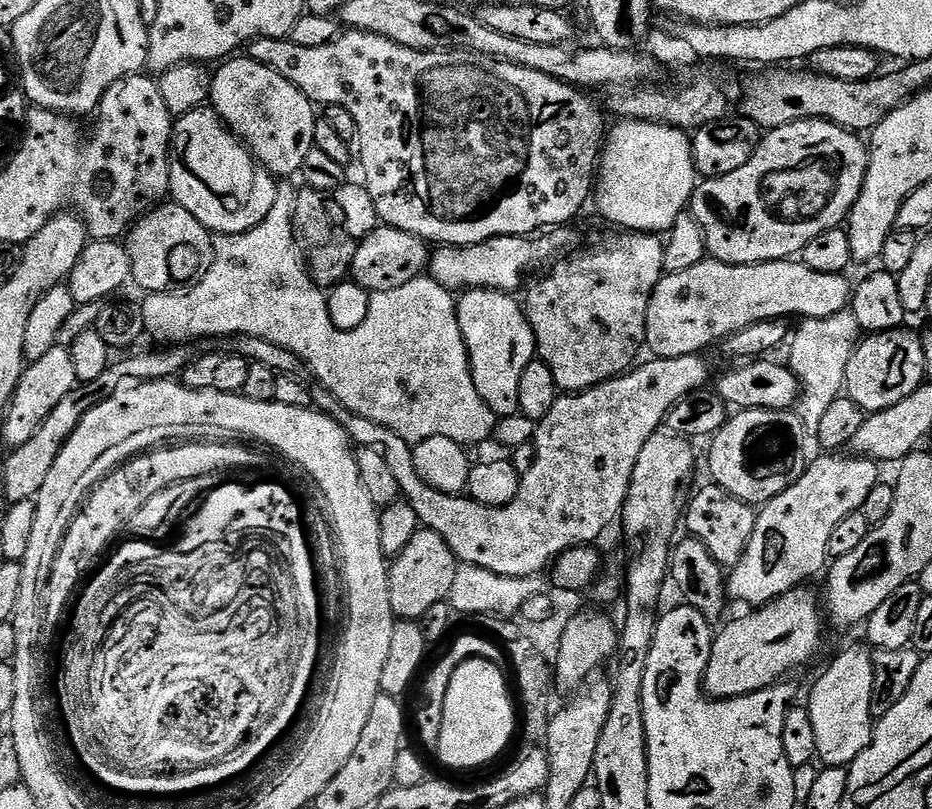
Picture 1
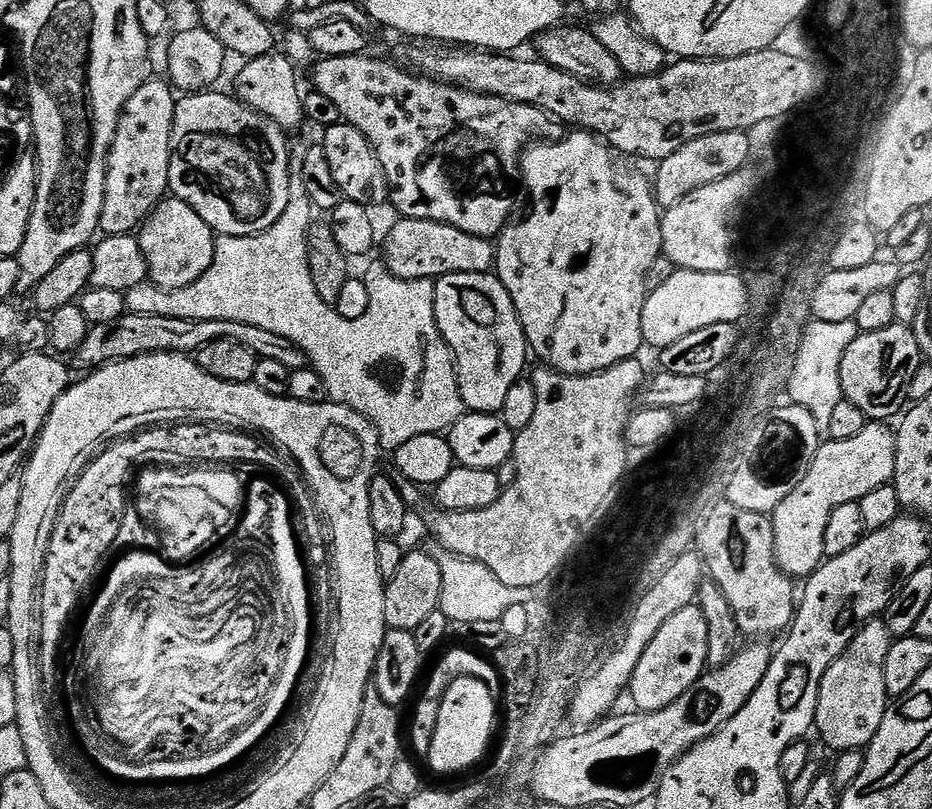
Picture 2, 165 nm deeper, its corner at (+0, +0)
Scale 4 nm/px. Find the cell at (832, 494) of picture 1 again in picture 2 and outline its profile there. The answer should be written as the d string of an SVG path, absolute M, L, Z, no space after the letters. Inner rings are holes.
M868 422L855 438L821 443L806 478L802 478L796 489L786 494L786 498L782 498L782 502L771 512L776 564L787 576L807 578L824 563L826 557L822 538L826 535L830 514L834 514L838 506L859 502L870 494L870 490L892 483L896 433L888 427L884 422Z

